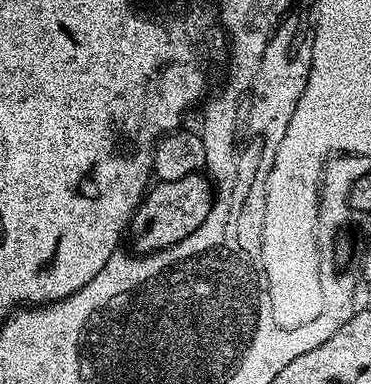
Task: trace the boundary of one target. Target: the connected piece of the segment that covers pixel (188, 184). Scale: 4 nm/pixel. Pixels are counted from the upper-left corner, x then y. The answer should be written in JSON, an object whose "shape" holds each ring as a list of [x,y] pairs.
{"shape":[[[202,172],[181,179],[157,181],[152,184],[130,221],[128,228],[136,254],[156,253],[189,237],[198,230],[213,209],[214,190],[209,177]]]}

